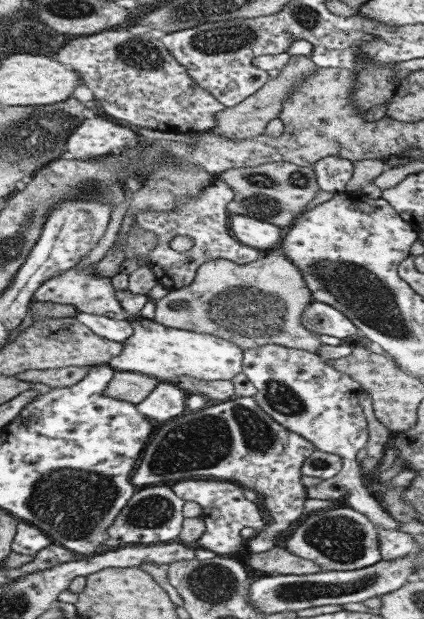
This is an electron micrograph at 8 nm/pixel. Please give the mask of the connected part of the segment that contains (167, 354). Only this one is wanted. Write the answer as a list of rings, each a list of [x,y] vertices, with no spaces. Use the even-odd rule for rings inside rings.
[[[142,317],[130,322],[133,335],[123,342],[121,354],[108,364],[114,371],[135,372],[164,381],[182,375],[205,381],[231,380],[243,371],[243,352],[236,343],[207,333],[164,327]]]

